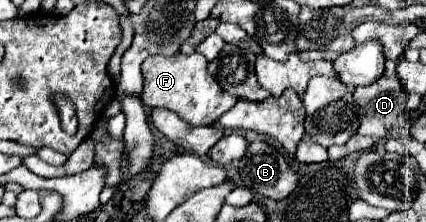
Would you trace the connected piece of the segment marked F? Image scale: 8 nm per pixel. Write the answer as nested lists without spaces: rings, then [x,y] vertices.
[[[181,52],[173,56],[153,56],[143,62],[143,78],[145,88],[141,100],[149,108],[169,108],[179,118],[187,120],[193,126],[201,124],[215,124],[235,102],[237,98],[223,92],[217,80],[207,72],[205,56],[193,52],[185,56]]]

